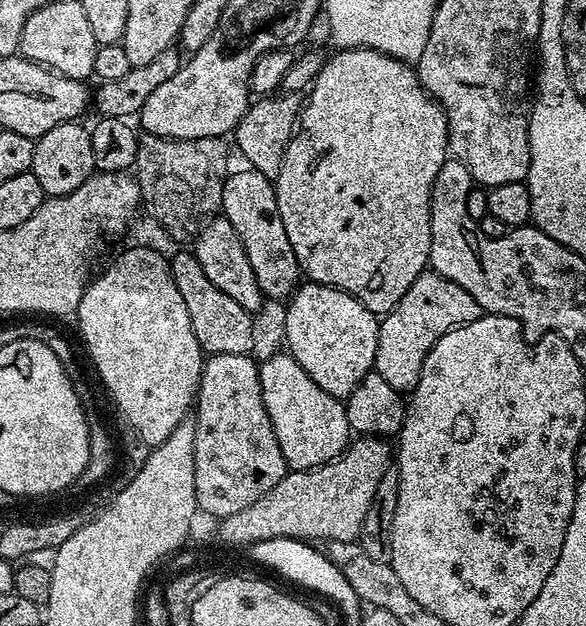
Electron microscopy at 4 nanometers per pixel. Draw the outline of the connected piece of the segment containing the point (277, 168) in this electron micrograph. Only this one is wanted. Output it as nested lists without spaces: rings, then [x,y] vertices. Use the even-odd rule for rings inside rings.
[[[299,92],[273,94],[256,98],[249,103],[246,114],[238,121],[234,129],[236,148],[245,156],[247,167],[275,181],[282,170],[284,152],[293,136],[296,135],[300,113],[302,111],[302,96]]]

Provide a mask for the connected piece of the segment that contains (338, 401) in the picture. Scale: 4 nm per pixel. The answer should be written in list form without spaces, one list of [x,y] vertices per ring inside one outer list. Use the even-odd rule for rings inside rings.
[[[280,350],[277,356],[268,356],[259,361],[260,386],[262,388],[262,402],[266,406],[266,414],[270,414],[270,426],[274,426],[274,438],[278,438],[278,450],[282,450],[282,458],[288,463],[289,469],[301,472],[307,468],[317,468],[326,462],[336,460],[344,453],[350,443],[350,429],[344,400],[339,396],[326,394],[293,356],[287,351]]]

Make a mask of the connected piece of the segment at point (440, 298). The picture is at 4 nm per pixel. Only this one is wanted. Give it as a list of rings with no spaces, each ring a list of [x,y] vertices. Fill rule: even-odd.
[[[426,270],[402,294],[394,310],[383,313],[378,330],[378,350],[376,351],[376,371],[389,386],[401,394],[411,394],[418,386],[422,374],[422,362],[426,354],[450,330],[463,324],[474,322],[482,314],[482,309],[458,282],[450,282],[438,273]]]

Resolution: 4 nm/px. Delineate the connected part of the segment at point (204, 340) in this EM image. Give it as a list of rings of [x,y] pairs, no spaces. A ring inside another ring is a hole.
[[[195,251],[174,253],[170,256],[168,269],[174,278],[174,286],[178,286],[182,299],[186,302],[186,310],[190,314],[190,326],[194,326],[194,338],[198,338],[200,349],[205,354],[214,356],[249,355],[253,351],[251,348],[256,344],[256,328],[252,325],[253,313],[242,310],[242,306],[238,306],[234,298],[222,294],[222,290],[218,290],[218,286],[214,286],[214,282],[206,278]]]

